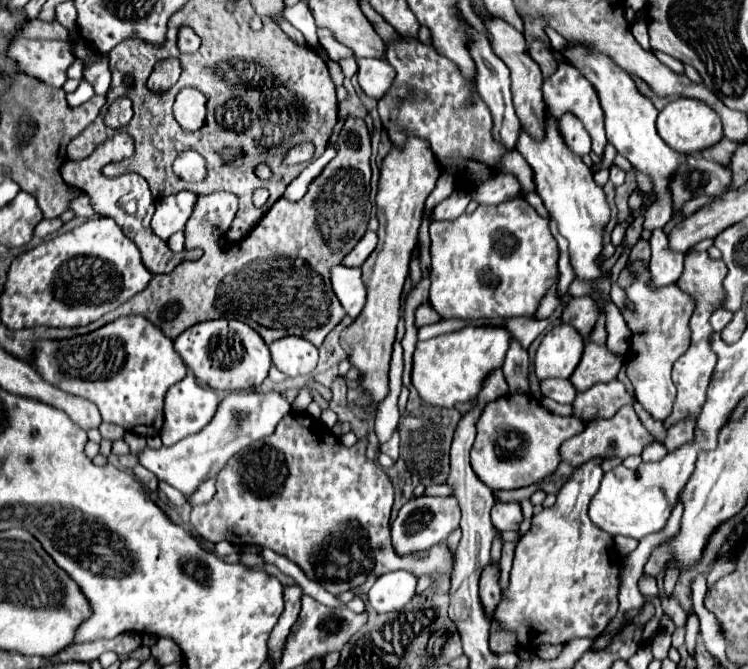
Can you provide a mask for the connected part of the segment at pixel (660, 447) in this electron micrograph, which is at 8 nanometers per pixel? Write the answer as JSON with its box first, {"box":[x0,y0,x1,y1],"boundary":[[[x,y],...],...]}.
{"box":[643,442,667,462],"boundary":[[[651,442],[651,444],[647,444],[647,448],[643,450],[643,460],[645,462],[657,462],[657,460],[661,460],[663,456],[667,454],[667,448],[665,448],[665,444],[663,442]]]}

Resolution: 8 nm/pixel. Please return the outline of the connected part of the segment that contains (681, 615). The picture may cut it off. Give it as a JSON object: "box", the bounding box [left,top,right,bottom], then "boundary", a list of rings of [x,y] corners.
{"box":[663,598,687,628],"boundary":[[[665,598],[663,610],[665,610],[665,614],[673,620],[675,628],[683,628],[683,626],[685,626],[685,622],[687,622],[687,612],[683,610],[683,606],[679,606],[677,600],[673,600],[673,598]]]}

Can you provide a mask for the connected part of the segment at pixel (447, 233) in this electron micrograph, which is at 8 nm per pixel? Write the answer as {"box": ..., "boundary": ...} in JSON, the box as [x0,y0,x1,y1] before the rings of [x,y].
{"box":[429,198,557,320],"boundary":[[[513,198],[507,200],[503,204],[497,206],[477,206],[477,210],[469,216],[469,214],[461,214],[457,220],[439,220],[433,222],[429,226],[429,234],[431,234],[431,296],[429,302],[431,306],[447,320],[447,318],[507,318],[507,316],[533,316],[541,298],[545,296],[547,288],[555,282],[557,278],[557,240],[553,238],[553,234],[549,232],[549,228],[545,228],[545,220],[535,212],[535,208],[525,200],[525,198]]]}

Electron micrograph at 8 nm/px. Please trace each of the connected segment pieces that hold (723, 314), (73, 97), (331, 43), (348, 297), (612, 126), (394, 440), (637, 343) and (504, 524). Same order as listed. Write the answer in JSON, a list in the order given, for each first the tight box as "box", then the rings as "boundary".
[{"box":[711,308,731,332],"boundary":[[[719,308],[715,314],[711,314],[711,326],[713,326],[713,330],[715,332],[721,332],[723,328],[725,328],[725,324],[731,320],[731,312],[727,312],[727,310],[723,310],[723,308]]]},{"box":[67,80,95,106],"boundary":[[[81,80],[79,88],[77,88],[75,92],[71,92],[71,94],[67,94],[67,102],[69,102],[71,106],[79,106],[79,104],[87,102],[93,94],[95,94],[95,92],[93,92],[91,84],[87,84],[87,80]]]},{"box":[317,30,353,62],"boundary":[[[317,30],[317,34],[319,34],[319,42],[321,42],[321,46],[325,48],[329,60],[339,62],[339,60],[343,60],[343,58],[351,58],[351,56],[353,56],[353,52],[351,52],[347,46],[339,44],[327,30]]]},{"box":[331,266,365,320],"boundary":[[[335,266],[331,268],[331,284],[341,306],[355,320],[365,304],[365,286],[361,280],[361,270]]]},{"box":[565,44,687,228],"boundary":[[[567,44],[569,50],[565,56],[577,66],[577,70],[593,84],[593,88],[599,94],[601,108],[605,112],[605,130],[607,130],[607,140],[612,144],[617,153],[623,155],[633,166],[634,170],[641,174],[649,174],[653,180],[653,194],[655,202],[647,208],[645,212],[645,228],[663,228],[669,222],[669,216],[673,212],[673,198],[671,198],[671,176],[675,174],[675,168],[687,158],[679,152],[673,152],[657,134],[655,130],[655,120],[657,120],[657,110],[647,100],[641,96],[635,88],[635,82],[627,72],[623,72],[619,66],[615,66],[607,56],[603,54],[593,54],[581,48],[579,44]]]},{"box":[379,429,400,461],"boundary":[[[396,429],[389,441],[380,445],[379,450],[381,453],[388,455],[393,461],[396,461],[399,458],[399,445],[400,437]]]},{"box":[623,264,693,420],"boundary":[[[635,264],[633,270],[639,272],[637,282],[625,292],[633,304],[633,312],[623,312],[627,326],[631,330],[631,348],[627,356],[627,376],[633,384],[637,402],[651,414],[653,420],[667,420],[675,402],[675,384],[671,380],[671,368],[675,360],[687,352],[691,344],[689,318],[693,314],[693,300],[669,284],[663,288],[649,288],[649,270]]]},{"box":[491,502,523,532],"boundary":[[[497,502],[491,510],[491,522],[499,532],[517,530],[521,520],[523,516],[521,516],[521,508],[517,502]]]}]

